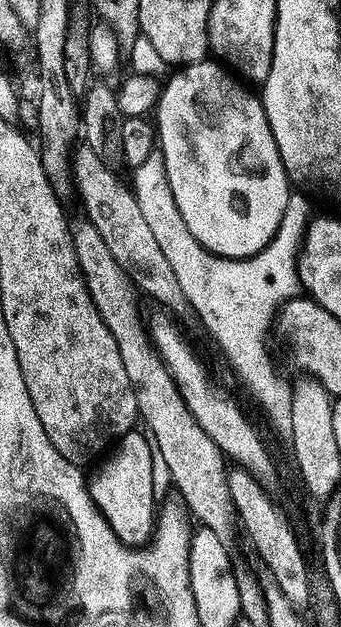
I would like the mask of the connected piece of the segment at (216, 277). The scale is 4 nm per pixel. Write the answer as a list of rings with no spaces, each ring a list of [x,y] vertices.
[[[159,152],[149,154],[132,173],[131,189],[139,204],[139,212],[143,212],[143,220],[147,220],[155,236],[155,244],[159,244],[159,252],[163,252],[167,264],[171,264],[171,272],[175,272],[175,280],[179,280],[179,288],[183,288],[187,300],[191,300],[191,308],[199,312],[199,320],[203,320],[205,325],[205,334],[213,337],[214,344],[221,349],[222,356],[237,373],[246,392],[265,413],[266,420],[283,436],[289,436],[292,432],[291,386],[277,375],[269,359],[269,350],[265,347],[265,334],[267,338],[271,323],[282,304],[299,294],[297,252],[305,237],[305,228],[311,221],[308,200],[297,194],[301,192],[290,193],[275,236],[258,254],[250,258],[220,258],[218,254],[205,250],[191,236],[191,232],[187,232],[187,226],[183,224],[171,196],[165,165]]]

